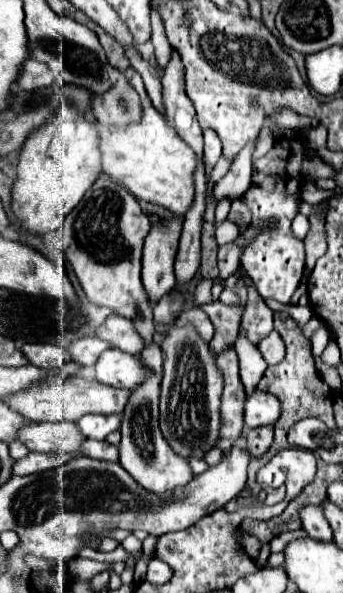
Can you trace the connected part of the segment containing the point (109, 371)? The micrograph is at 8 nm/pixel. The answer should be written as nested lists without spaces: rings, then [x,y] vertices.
[[[107,349],[95,363],[95,379],[117,389],[133,389],[147,375],[141,361],[119,349]]]

